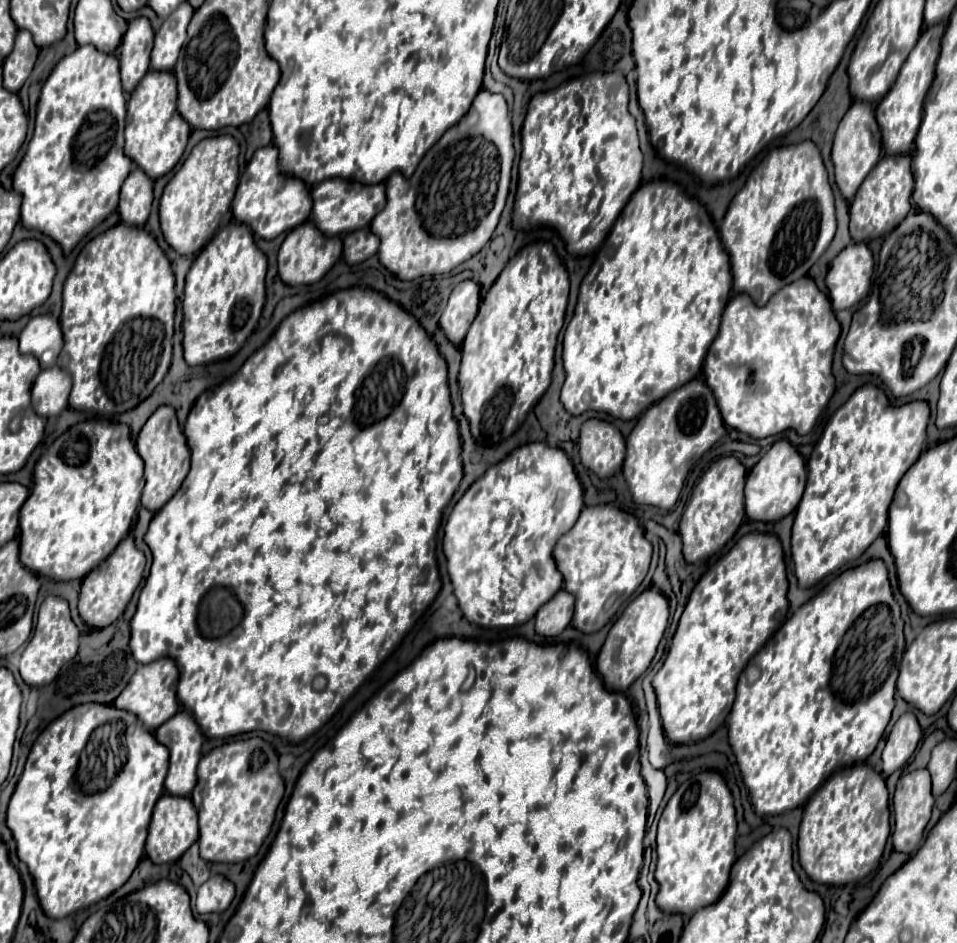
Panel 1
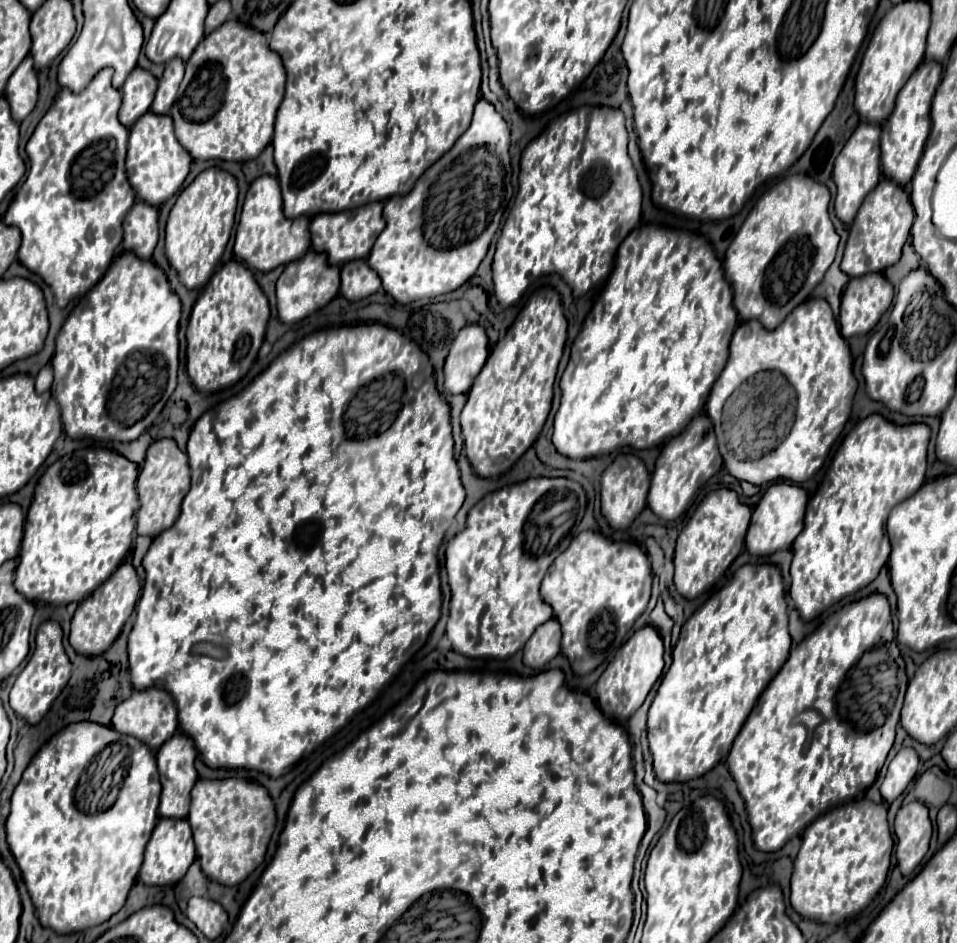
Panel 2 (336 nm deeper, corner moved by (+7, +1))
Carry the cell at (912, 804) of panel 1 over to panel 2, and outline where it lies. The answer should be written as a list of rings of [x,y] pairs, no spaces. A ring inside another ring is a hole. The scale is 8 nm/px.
[[[911,802],[907,806],[901,806],[895,816],[895,836],[897,836],[897,866],[901,874],[909,876],[915,866],[923,860],[929,840],[931,840],[931,820],[927,814],[927,808],[919,802]]]

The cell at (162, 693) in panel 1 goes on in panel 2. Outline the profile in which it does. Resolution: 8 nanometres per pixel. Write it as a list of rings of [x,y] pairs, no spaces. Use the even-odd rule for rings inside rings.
[[[157,688],[133,690],[133,694],[115,708],[111,726],[123,734],[131,734],[139,738],[149,748],[157,750],[167,738],[171,738],[177,732],[177,708],[173,698],[165,690],[157,690]]]

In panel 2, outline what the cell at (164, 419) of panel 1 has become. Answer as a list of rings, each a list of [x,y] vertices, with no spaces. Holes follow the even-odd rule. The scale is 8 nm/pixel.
[[[161,438],[147,448],[147,456],[143,468],[137,478],[137,494],[139,494],[139,512],[137,512],[137,534],[145,534],[155,538],[161,530],[169,528],[177,516],[179,506],[185,494],[189,492],[191,468],[187,462],[187,454],[181,452],[171,438]]]

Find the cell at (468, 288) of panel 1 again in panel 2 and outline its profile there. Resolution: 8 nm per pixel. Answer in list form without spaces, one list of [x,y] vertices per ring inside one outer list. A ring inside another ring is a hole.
[[[467,324],[451,342],[445,358],[445,390],[451,394],[467,392],[489,354],[489,340],[479,324]]]

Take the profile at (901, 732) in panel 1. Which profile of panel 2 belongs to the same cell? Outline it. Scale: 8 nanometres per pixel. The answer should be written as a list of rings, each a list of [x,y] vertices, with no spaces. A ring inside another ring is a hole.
[[[901,748],[891,760],[885,780],[881,784],[881,796],[885,802],[893,802],[913,780],[919,770],[919,756],[913,748]]]

